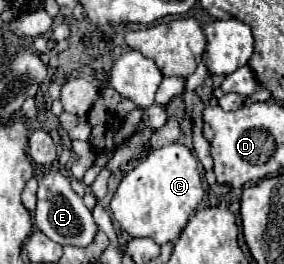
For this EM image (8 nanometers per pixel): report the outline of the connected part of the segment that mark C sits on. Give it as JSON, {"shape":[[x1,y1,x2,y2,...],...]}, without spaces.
{"shape":[[180,142,148,152,134,170,130,170,118,184,112,196,110,210,122,232,132,238,152,238,156,244,176,242,204,198,204,188,198,172,198,160,190,148]]}

